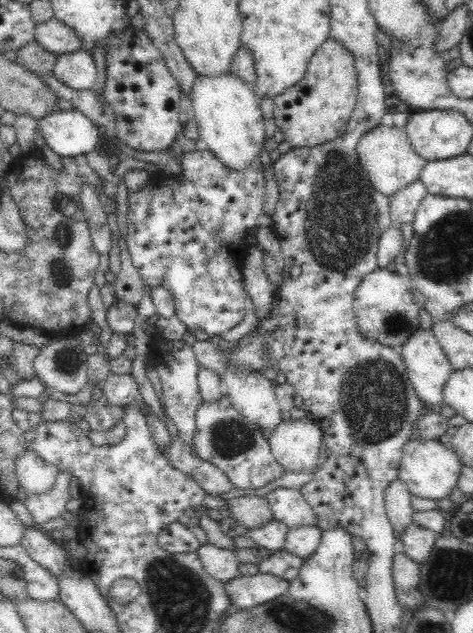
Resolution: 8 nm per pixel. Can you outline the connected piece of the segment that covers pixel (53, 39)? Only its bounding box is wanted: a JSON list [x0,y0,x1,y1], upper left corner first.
[35,17,83,55]

